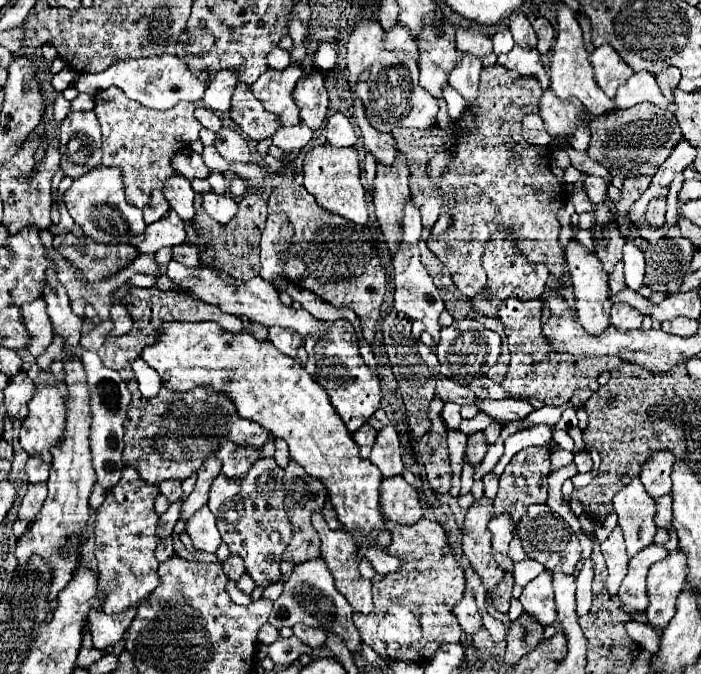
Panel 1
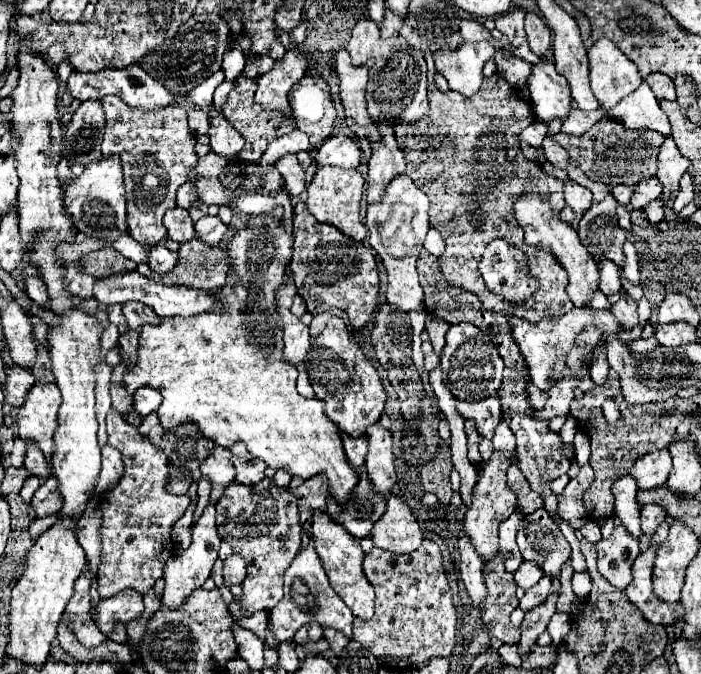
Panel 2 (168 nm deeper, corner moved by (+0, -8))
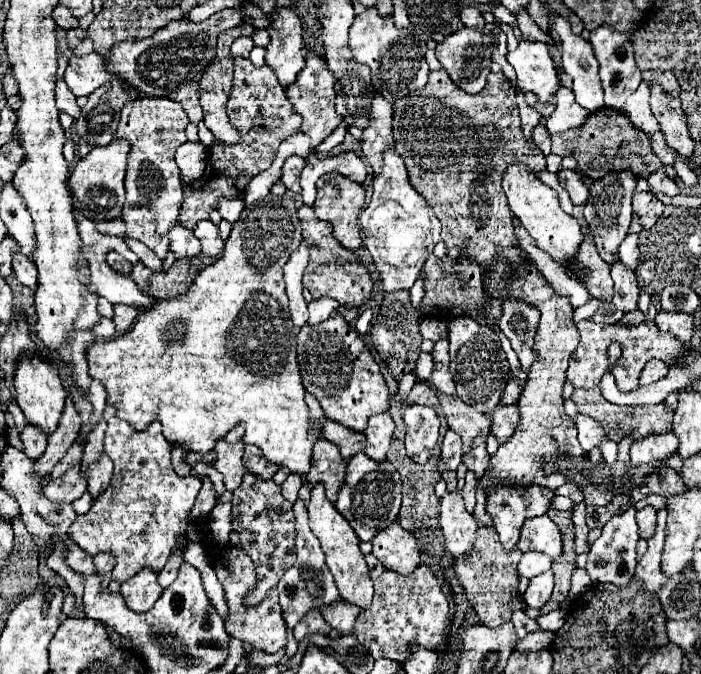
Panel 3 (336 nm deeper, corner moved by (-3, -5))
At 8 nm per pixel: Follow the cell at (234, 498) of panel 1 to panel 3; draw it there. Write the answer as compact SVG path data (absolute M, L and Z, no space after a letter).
M251 473L243 477L243 483L233 491L233 511L231 511L231 529L239 535L243 551L251 557L257 571L257 583L247 597L243 597L243 605L253 607L273 589L283 573L295 563L295 517L293 503L289 503L281 495L281 487L275 481L259 479Z

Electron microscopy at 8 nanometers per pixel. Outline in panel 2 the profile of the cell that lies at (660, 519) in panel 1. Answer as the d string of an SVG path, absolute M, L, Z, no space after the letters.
M658 504L642 506L642 510L640 510L640 528L642 528L642 532L652 536L656 532L658 524L664 522L664 518L666 518L666 512L664 512L662 506L658 506Z

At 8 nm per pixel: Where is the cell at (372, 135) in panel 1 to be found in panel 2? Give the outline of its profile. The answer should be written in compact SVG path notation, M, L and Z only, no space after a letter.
M346 48L338 52L336 74L340 80L340 100L344 106L346 124L356 132L358 128L366 128L376 132L374 120L366 110L366 82L368 82L368 66L352 66L350 54Z

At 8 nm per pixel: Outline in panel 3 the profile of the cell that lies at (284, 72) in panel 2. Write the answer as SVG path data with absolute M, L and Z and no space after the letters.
M281 9L271 15L271 43L267 45L267 65L275 71L283 87L291 85L305 65L305 47L301 37L301 21L293 9Z

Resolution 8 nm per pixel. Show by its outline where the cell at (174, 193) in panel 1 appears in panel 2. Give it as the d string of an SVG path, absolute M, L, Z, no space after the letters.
M172 208L172 212L166 212L164 226L168 230L168 238L174 242L188 242L196 236L194 222L184 208Z

